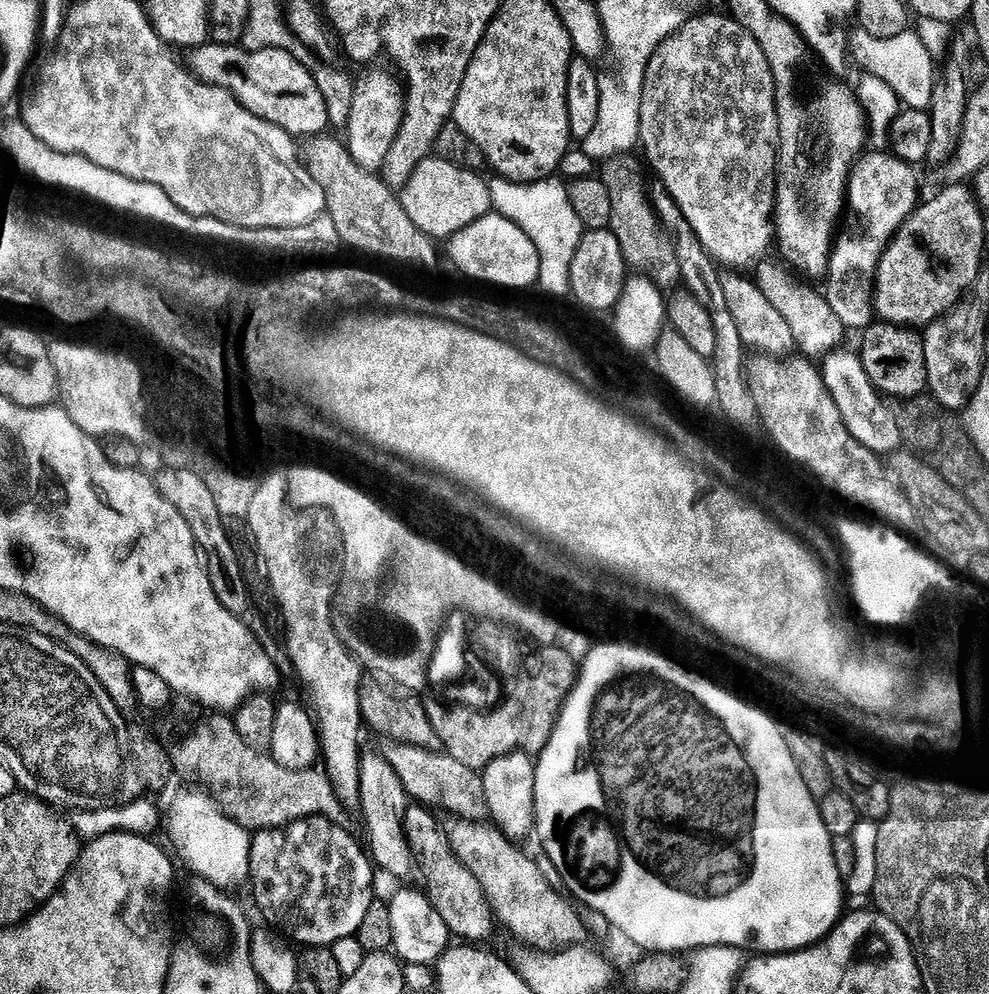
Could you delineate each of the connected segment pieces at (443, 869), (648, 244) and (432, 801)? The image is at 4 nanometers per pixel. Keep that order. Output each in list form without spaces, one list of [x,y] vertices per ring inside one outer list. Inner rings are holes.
[[[414,804],[406,809],[403,820],[404,835],[417,873],[420,872],[423,891],[453,937],[470,944],[482,944],[496,927],[491,904],[481,884],[448,847],[443,831],[431,814],[429,809]]]
[[[629,154],[607,160],[601,165],[602,173],[600,173],[600,179],[601,182],[605,184],[606,190],[608,190],[608,196],[610,196],[611,204],[611,218],[608,228],[610,232],[613,232],[618,242],[618,246],[622,252],[622,254],[620,254],[621,259],[628,266],[630,264],[633,267],[633,271],[648,275],[650,279],[652,279],[654,285],[656,285],[661,291],[668,292],[668,290],[672,289],[674,286],[681,285],[681,268],[674,254],[671,255],[669,251],[668,253],[664,252],[660,226],[658,224],[656,214],[650,204],[648,188],[643,176],[643,172],[646,172],[646,170],[643,163],[640,160],[639,162],[634,159],[633,155]]]
[[[406,746],[393,761],[393,768],[408,796],[428,808],[442,808],[452,816],[482,822],[489,815],[489,799],[481,773],[447,754],[434,754],[429,749]]]

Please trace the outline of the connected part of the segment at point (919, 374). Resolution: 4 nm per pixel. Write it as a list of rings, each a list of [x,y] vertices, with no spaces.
[[[878,320],[863,331],[862,337],[858,357],[876,391],[903,401],[919,399],[927,391],[928,370],[923,335],[919,331]]]

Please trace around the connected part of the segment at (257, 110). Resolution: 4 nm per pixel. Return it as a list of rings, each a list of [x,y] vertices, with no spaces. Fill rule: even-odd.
[[[215,42],[208,43],[205,48],[197,46],[187,53],[186,68],[196,79],[210,85],[212,88],[226,90],[246,110],[250,110],[250,114],[278,126],[293,138],[311,138],[329,131],[327,106],[316,85],[316,77],[310,75],[307,72],[307,67],[300,65],[290,54],[283,52],[280,48],[250,53],[245,52],[240,46],[229,46]]]

